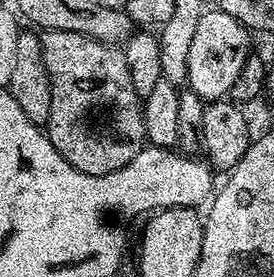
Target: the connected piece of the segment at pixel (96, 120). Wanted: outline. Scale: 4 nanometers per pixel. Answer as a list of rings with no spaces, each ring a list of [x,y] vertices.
[[[45,29],[39,33],[41,55],[49,71],[51,84],[51,110],[45,126],[47,138],[57,147],[57,151],[77,171],[101,174],[120,169],[142,151],[147,132],[143,122],[143,103],[133,87],[129,67],[122,52],[114,45],[94,41],[73,31]]]

